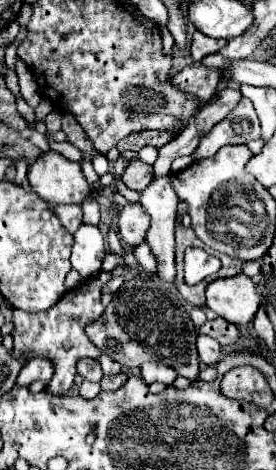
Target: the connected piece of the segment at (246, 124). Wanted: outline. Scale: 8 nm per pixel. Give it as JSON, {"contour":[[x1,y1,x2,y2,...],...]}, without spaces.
{"contour":[[244,98,224,120,220,120,208,134,200,138,198,148,192,152,194,160,204,160,214,156,226,144,248,144,260,138,260,122,254,106]]}

